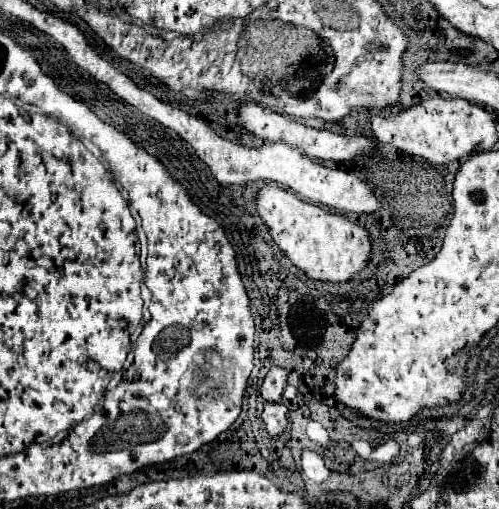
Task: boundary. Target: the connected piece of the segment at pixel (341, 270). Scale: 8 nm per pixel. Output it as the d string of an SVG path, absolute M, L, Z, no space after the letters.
M264 184L256 196L256 212L268 228L276 246L310 280L336 284L350 282L370 262L372 238L366 228L356 222L350 222L338 212L330 212L312 202L304 202L284 188Z

